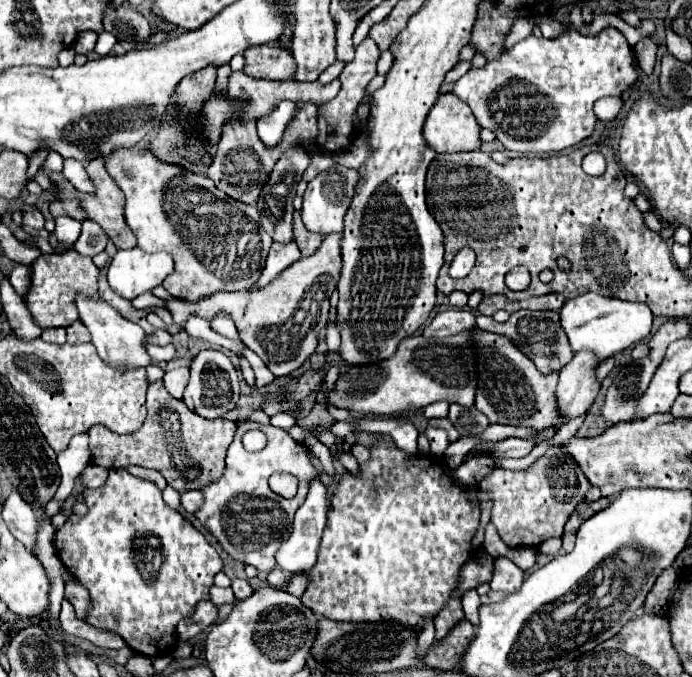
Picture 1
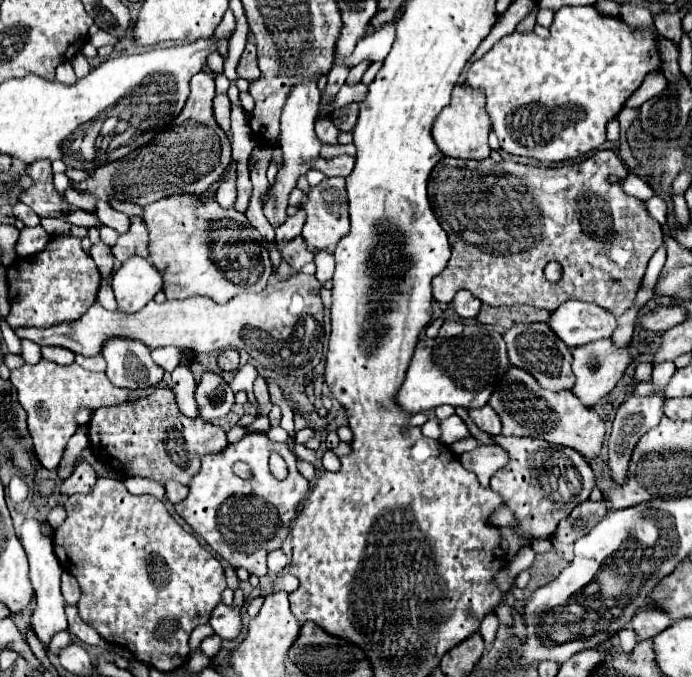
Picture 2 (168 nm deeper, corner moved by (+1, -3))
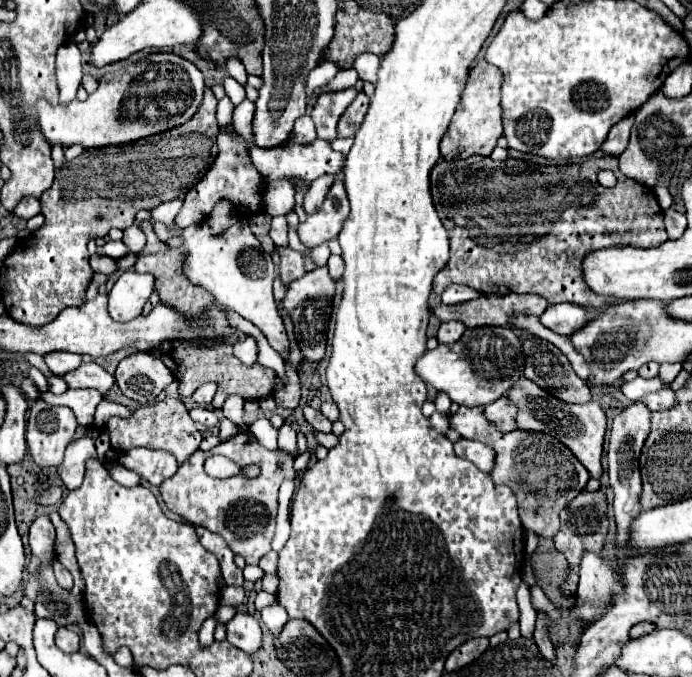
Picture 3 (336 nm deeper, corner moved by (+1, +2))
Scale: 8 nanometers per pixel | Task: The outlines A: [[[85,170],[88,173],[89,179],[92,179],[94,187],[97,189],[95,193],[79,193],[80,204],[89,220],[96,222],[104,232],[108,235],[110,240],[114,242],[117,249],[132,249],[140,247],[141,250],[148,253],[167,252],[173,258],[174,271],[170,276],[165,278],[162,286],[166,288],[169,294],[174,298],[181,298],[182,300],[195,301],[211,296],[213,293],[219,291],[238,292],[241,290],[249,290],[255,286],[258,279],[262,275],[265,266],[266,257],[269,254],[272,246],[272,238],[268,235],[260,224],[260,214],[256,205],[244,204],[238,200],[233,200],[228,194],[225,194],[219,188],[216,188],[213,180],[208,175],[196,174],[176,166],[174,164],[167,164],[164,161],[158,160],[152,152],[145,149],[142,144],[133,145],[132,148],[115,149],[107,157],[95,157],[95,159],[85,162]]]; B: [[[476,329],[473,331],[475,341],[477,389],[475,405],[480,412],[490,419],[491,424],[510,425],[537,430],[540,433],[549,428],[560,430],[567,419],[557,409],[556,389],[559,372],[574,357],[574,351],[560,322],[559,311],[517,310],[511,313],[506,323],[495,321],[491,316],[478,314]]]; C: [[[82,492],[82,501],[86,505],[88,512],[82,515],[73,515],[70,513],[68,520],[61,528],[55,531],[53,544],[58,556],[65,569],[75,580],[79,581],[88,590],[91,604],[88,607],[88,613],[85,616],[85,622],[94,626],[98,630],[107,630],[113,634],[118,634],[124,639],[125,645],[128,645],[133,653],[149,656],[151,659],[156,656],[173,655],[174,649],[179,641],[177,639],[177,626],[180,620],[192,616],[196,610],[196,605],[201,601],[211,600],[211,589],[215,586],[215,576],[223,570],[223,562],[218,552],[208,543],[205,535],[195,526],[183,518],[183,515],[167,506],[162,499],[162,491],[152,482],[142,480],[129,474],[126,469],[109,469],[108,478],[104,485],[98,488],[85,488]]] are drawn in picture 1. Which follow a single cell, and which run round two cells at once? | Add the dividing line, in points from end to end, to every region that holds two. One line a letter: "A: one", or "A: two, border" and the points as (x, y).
A: two, border (103, 157), (104, 166), (108, 174), (124, 196), (124, 219), (136, 238), (137, 246)
B: two, border (476, 328), (507, 337), (541, 373), (547, 374), (553, 371), (558, 373)
C: one

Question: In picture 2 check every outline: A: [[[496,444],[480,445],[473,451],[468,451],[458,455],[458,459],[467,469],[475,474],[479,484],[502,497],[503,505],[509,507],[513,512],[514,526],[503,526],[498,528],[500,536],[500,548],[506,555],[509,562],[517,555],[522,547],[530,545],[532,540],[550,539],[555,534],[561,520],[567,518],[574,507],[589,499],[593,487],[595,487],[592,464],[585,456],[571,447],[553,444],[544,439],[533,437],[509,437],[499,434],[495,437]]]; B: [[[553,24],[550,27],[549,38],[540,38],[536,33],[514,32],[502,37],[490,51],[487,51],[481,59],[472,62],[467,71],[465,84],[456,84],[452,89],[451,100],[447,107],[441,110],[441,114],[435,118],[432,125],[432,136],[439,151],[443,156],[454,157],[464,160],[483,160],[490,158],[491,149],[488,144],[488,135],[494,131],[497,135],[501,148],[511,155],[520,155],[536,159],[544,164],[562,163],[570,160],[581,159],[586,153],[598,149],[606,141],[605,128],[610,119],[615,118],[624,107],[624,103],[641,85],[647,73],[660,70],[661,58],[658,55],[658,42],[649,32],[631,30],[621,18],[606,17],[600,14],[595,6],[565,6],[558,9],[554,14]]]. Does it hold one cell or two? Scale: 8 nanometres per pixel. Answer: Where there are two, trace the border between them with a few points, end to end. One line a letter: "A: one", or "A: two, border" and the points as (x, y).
A: two, border (495, 444), (500, 445), (509, 458), (489, 478), (490, 487)
B: two, border (465, 85), (482, 93), (485, 99), (484, 106), (487, 118), (490, 121), (492, 130)

